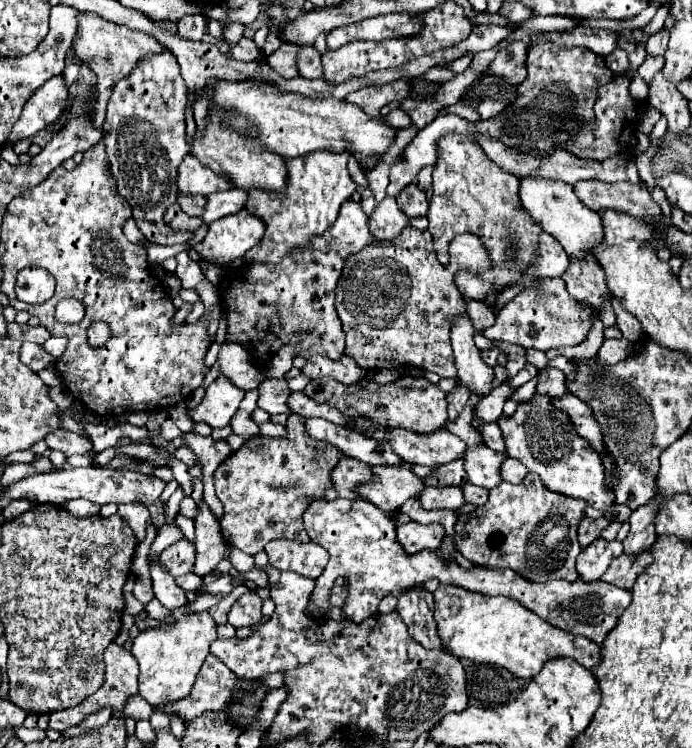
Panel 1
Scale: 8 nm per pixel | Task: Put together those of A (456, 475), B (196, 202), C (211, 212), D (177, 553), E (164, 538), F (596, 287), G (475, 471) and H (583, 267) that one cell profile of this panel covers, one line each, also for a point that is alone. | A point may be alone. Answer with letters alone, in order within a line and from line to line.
A
B
C
D
E
F H
G

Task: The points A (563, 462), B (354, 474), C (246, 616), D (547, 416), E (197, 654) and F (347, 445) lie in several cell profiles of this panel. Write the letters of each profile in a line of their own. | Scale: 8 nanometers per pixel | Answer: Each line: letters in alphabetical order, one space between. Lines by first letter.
A D
B
C
E
F

